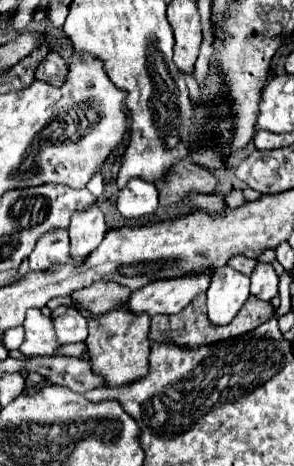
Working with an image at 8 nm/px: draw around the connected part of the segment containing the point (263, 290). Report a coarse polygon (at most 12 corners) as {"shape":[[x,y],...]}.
{"shape":[[258,262],[250,294],[270,302],[278,296],[272,264]]}

